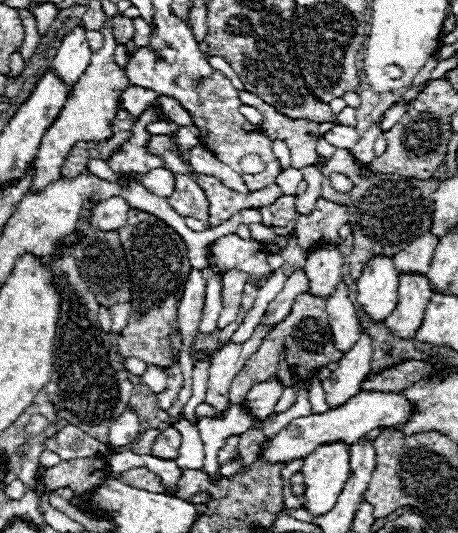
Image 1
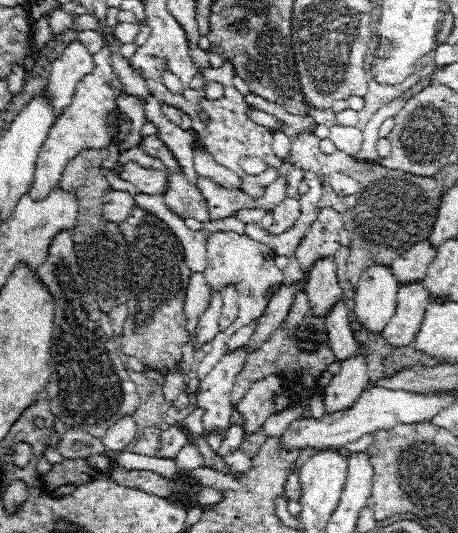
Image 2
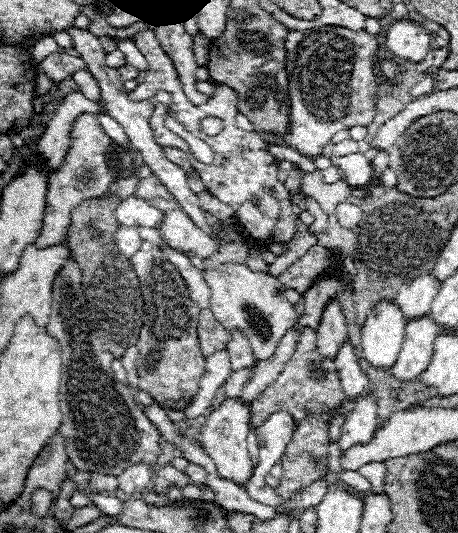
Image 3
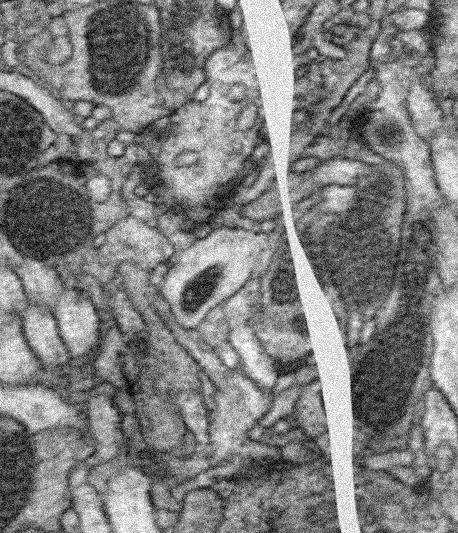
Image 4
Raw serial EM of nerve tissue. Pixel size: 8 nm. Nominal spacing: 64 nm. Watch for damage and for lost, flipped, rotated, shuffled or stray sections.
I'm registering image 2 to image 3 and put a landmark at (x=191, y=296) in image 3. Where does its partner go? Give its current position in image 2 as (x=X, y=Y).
(x=183, y=260)

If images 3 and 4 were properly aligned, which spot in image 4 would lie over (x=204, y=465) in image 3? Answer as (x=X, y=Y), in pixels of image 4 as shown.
(x=260, y=430)

